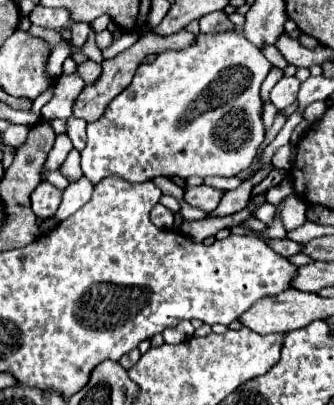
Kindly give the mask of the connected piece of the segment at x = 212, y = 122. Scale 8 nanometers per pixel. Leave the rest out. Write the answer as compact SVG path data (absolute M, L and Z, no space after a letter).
M240 30L226 34L198 34L196 44L190 48L158 54L152 64L138 66L130 86L106 106L96 122L86 126L88 144L82 150L84 176L94 186L108 176L118 176L126 182L138 184L158 176L236 176L250 168L258 156L258 146L264 140L260 84L270 68L272 64L262 50L250 44Z

